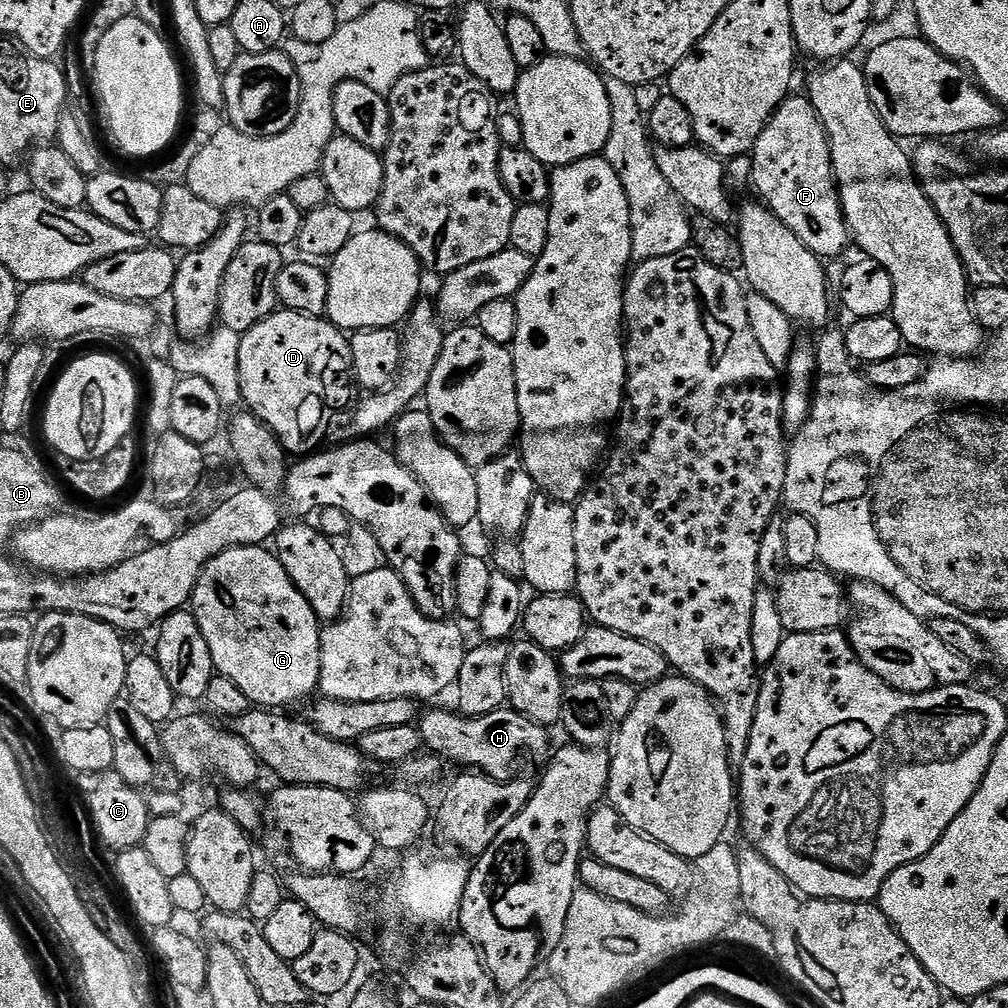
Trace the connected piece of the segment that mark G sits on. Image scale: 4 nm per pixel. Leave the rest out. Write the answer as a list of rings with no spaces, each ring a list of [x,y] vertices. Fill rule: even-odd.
[[[264,546],[231,548],[215,556],[204,567],[202,574],[198,578],[196,588],[192,592],[190,610],[195,614],[198,626],[202,626],[202,635],[206,638],[206,646],[210,646],[213,669],[219,675],[230,678],[230,682],[235,682],[241,688],[242,694],[246,694],[246,698],[252,700],[253,705],[265,710],[284,710],[287,709],[287,704],[296,704],[299,700],[304,699],[307,701],[313,695],[311,692],[315,693],[319,689],[320,671],[322,670],[322,654],[320,653],[322,622],[314,614],[310,602],[306,602],[306,598],[302,598],[302,594],[294,586],[294,582],[290,582],[290,574],[286,574],[286,570],[282,566],[282,562],[276,557],[275,551],[269,550]]]

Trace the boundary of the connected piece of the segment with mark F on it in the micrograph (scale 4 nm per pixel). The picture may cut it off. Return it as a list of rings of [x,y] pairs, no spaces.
[[[789,95],[776,108],[751,150],[751,187],[760,191],[759,199],[816,256],[840,256],[850,244],[844,223],[840,190],[832,173],[828,135],[807,95]]]

